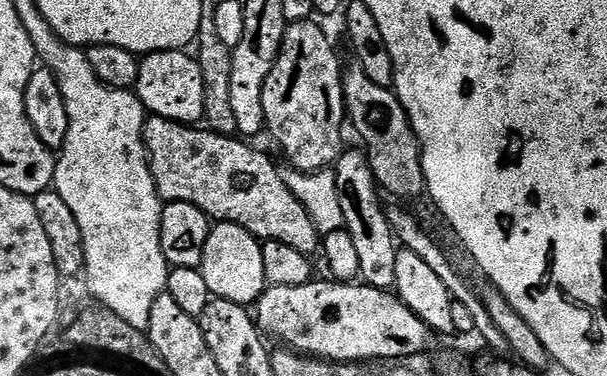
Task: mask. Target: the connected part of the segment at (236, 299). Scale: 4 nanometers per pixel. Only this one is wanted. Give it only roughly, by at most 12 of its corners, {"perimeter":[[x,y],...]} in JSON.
{"perimeter":[[211,228],[201,270],[214,297],[253,306],[268,288],[262,241]]}

